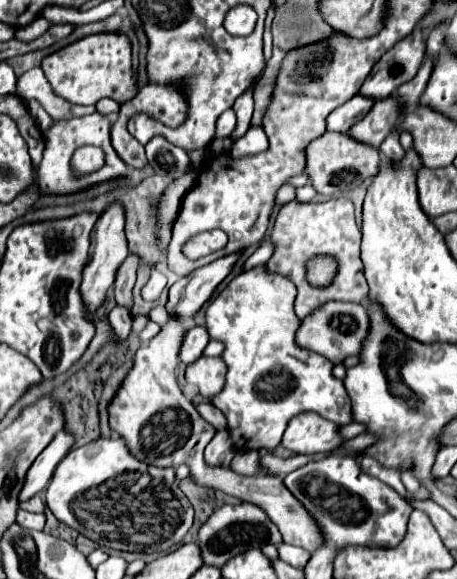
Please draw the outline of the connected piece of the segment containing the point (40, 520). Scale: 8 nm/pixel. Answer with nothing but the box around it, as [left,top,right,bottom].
[18,510,46,530]

